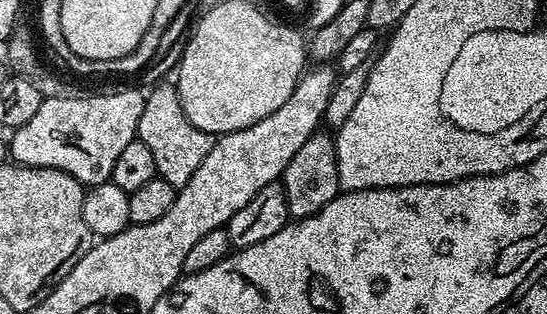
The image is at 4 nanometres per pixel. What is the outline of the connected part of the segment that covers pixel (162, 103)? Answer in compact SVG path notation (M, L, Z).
M174 83L159 84L150 93L146 93L143 109L141 110L141 122L139 123L139 135L137 137L153 154L153 166L157 175L162 180L169 182L176 190L183 188L189 178L193 178L197 166L205 162L205 154L213 150L216 137L205 130L197 130L193 122L185 114L181 106L179 89Z

